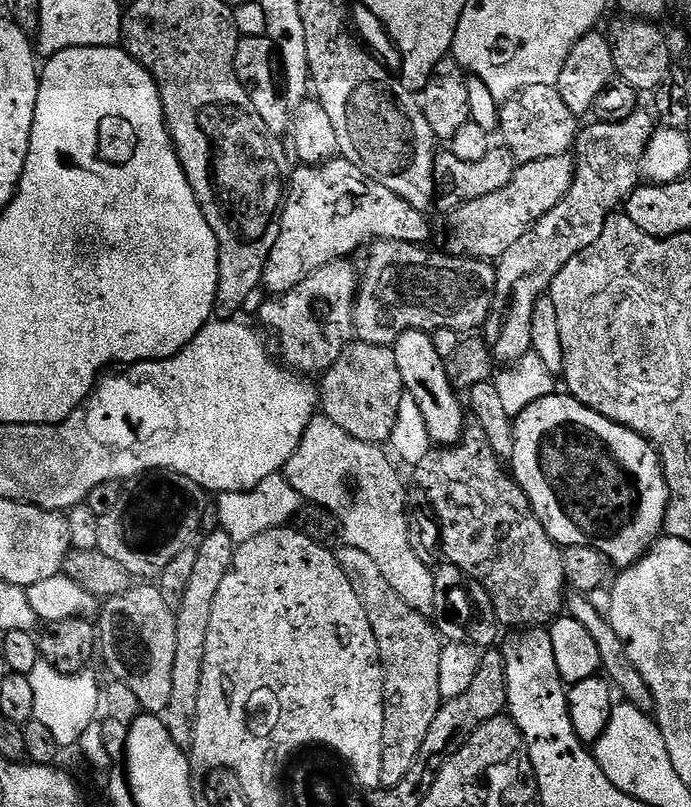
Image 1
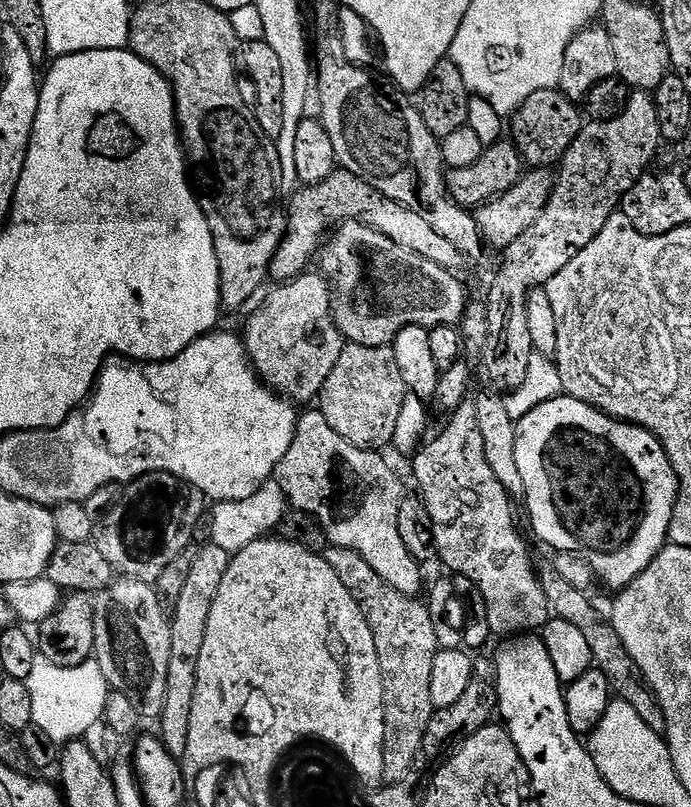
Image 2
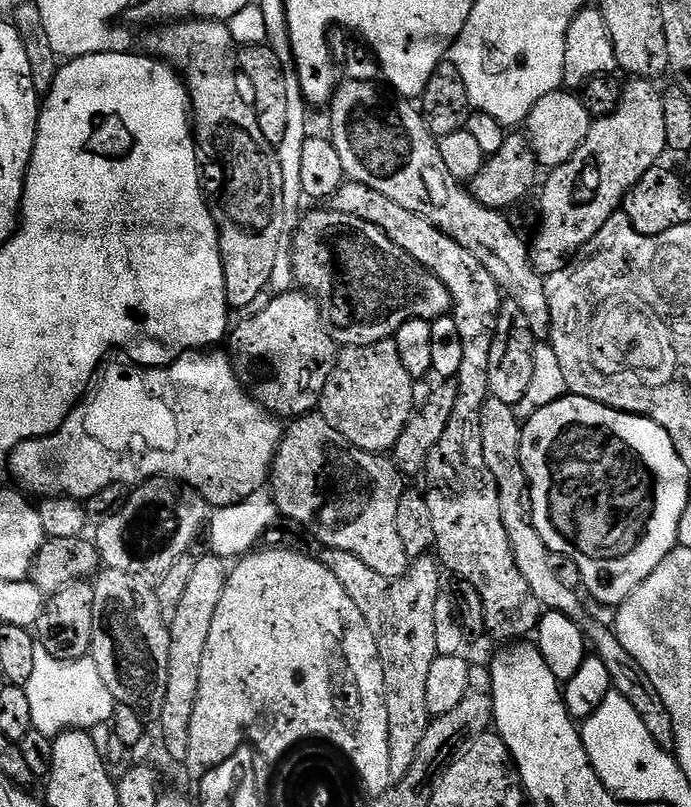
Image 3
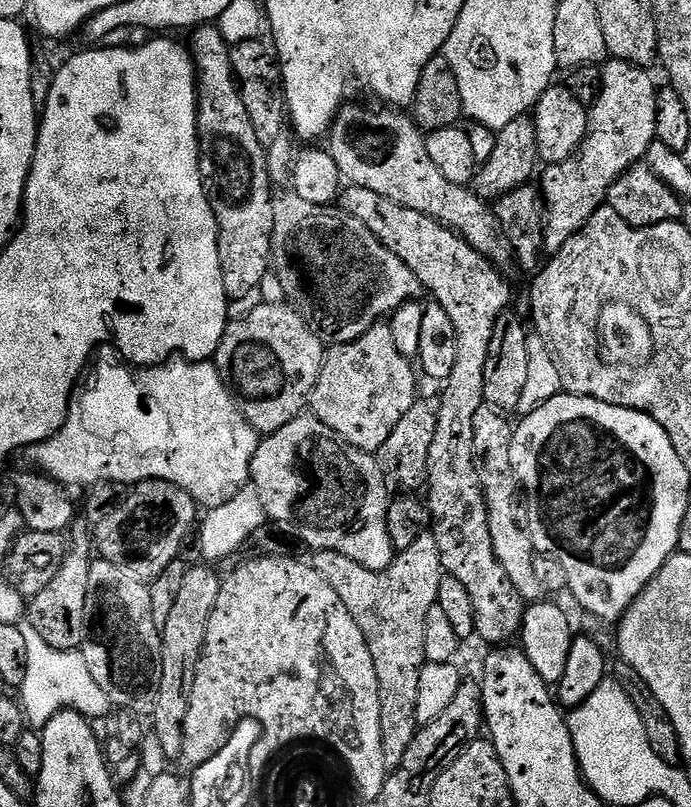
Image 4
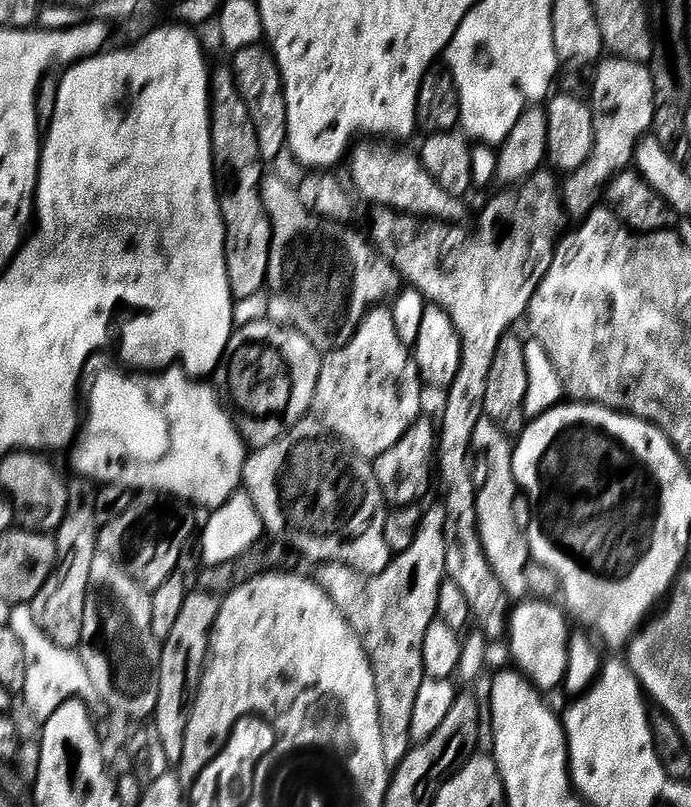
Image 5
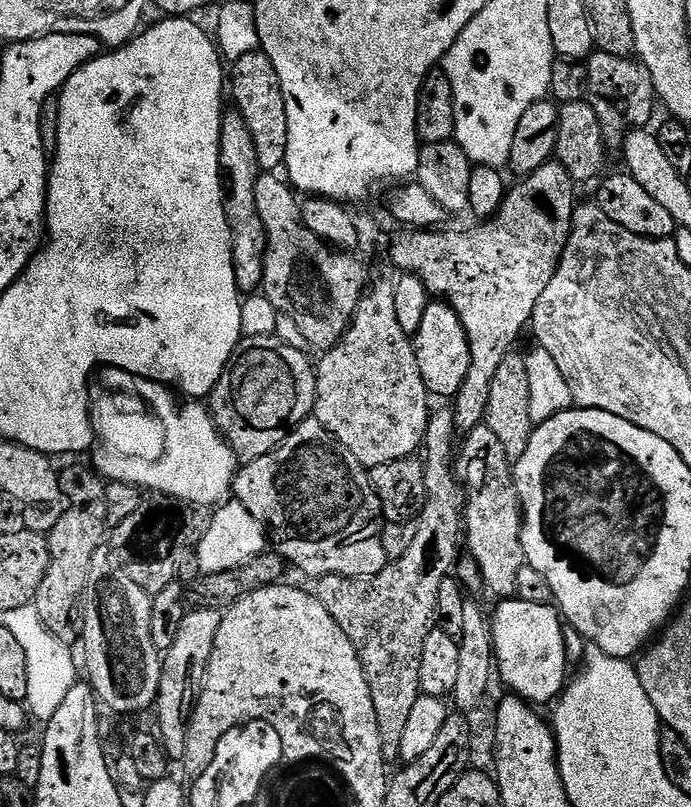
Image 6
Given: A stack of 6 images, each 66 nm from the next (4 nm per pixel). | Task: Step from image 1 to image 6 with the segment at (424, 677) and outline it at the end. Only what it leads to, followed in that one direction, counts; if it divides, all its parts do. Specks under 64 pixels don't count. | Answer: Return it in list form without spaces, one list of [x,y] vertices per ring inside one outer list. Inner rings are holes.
[[[433,407],[431,411],[428,413],[428,425],[426,426],[426,430],[424,431],[424,442],[422,445],[422,453],[424,452],[424,456],[422,455],[422,463],[424,465],[424,481],[423,481],[423,487],[422,487],[422,500],[424,496],[424,509],[421,510],[420,512],[420,521],[417,522],[417,524],[414,524],[414,531],[412,533],[412,541],[410,542],[410,546],[406,550],[406,554],[402,554],[401,556],[395,557],[391,562],[385,564],[384,569],[381,570],[378,574],[374,574],[373,576],[343,576],[343,575],[324,575],[319,577],[315,581],[316,588],[314,587],[314,595],[316,595],[319,600],[322,602],[322,606],[326,606],[326,610],[330,610],[330,614],[334,618],[334,622],[338,622],[338,626],[342,626],[342,634],[346,634],[350,638],[350,642],[354,646],[354,650],[358,654],[358,658],[362,662],[362,670],[366,674],[366,682],[370,686],[370,698],[374,702],[374,714],[378,718],[378,734],[380,735],[380,740],[384,744],[384,751],[385,753],[392,754],[399,749],[400,746],[400,738],[402,736],[402,730],[406,728],[406,718],[410,716],[410,710],[414,706],[414,702],[416,701],[417,697],[419,697],[422,693],[420,691],[420,659],[422,658],[422,642],[426,638],[426,634],[428,633],[429,628],[433,627],[434,624],[434,617],[436,615],[436,586],[438,583],[438,575],[436,576],[436,564],[448,564],[451,565],[453,561],[457,559],[456,556],[456,531],[459,533],[462,528],[462,500],[461,497],[458,495],[458,490],[456,494],[456,480],[454,477],[452,477],[452,435],[456,434],[457,435],[458,429],[455,423],[455,417],[454,417],[454,412],[451,407],[448,408],[436,408]]]

